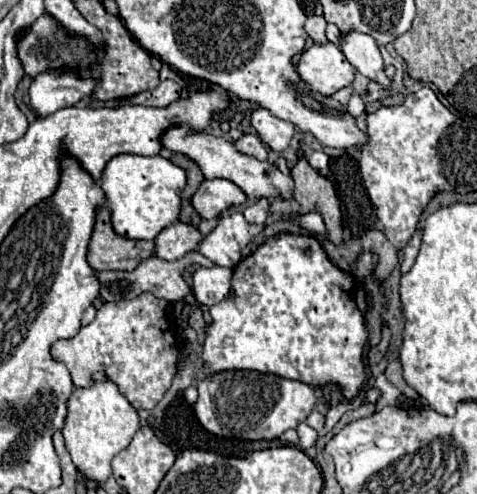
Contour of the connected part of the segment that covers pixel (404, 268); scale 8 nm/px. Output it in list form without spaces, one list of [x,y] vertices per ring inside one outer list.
[[[417,231],[413,235],[413,239],[409,241],[409,245],[403,249],[403,261],[401,261],[401,273],[407,273],[413,267],[413,261],[419,253],[419,243],[421,243],[421,231]]]

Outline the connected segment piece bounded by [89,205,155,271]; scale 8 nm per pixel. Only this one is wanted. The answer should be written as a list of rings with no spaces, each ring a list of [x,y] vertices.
[[[101,207],[97,213],[97,223],[93,231],[93,239],[89,245],[89,265],[97,271],[133,271],[143,259],[155,253],[155,241],[129,241],[127,237],[117,237],[113,233],[113,225],[109,221],[109,207]]]

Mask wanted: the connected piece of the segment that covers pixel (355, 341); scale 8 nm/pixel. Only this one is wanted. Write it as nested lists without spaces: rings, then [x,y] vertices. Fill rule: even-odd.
[[[281,233],[267,239],[253,255],[243,259],[231,281],[231,297],[211,307],[213,323],[207,329],[203,343],[203,375],[225,369],[253,369],[261,373],[275,373],[285,379],[297,379],[315,387],[337,383],[345,399],[353,399],[367,379],[363,363],[363,347],[369,339],[365,325],[367,295],[353,275],[335,267],[319,241],[305,235]]]

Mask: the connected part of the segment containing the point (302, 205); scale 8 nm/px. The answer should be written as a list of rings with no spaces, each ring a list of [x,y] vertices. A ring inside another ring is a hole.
[[[301,159],[293,169],[291,169],[291,177],[295,181],[295,203],[299,205],[297,207],[297,213],[299,215],[305,215],[305,213],[311,213],[311,211],[317,211],[323,215],[323,221],[325,221],[325,229],[327,229],[327,239],[333,243],[333,245],[339,245],[343,241],[343,229],[341,229],[341,209],[339,209],[339,199],[335,195],[335,189],[333,189],[333,183],[319,175],[305,159]]]

